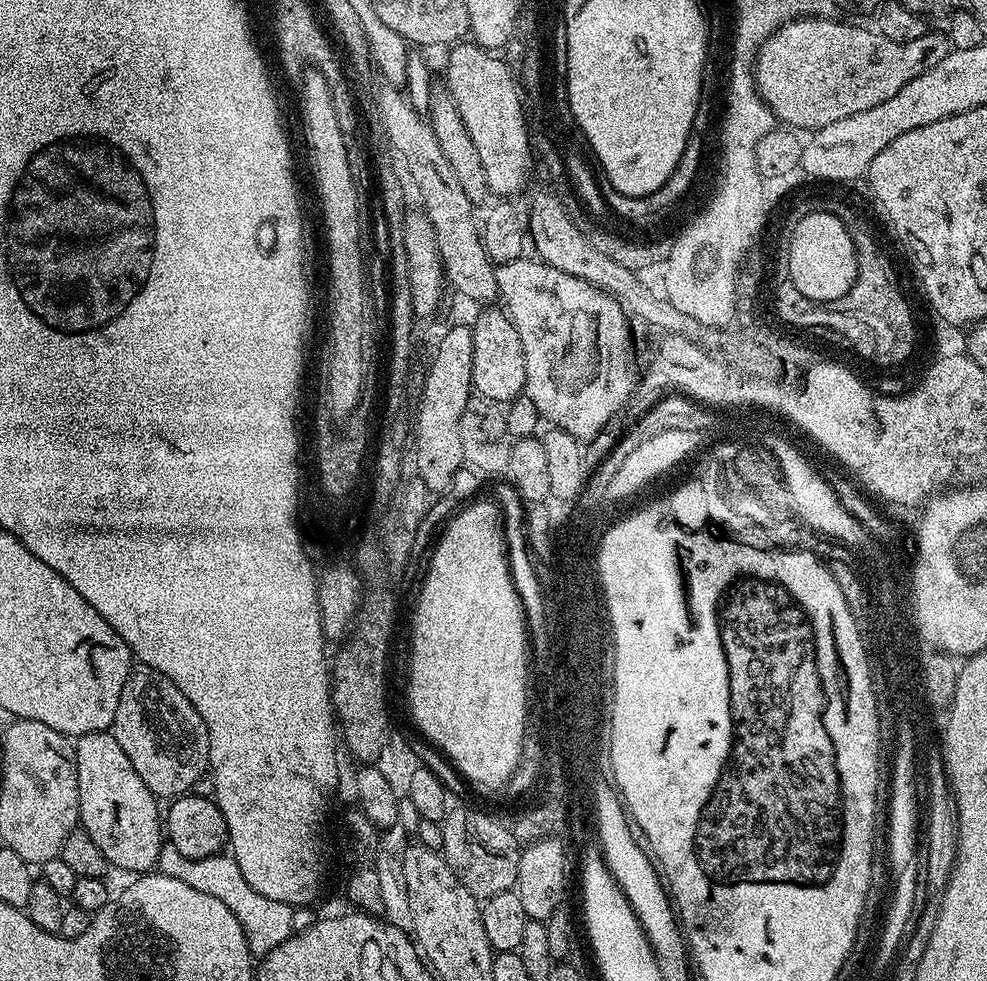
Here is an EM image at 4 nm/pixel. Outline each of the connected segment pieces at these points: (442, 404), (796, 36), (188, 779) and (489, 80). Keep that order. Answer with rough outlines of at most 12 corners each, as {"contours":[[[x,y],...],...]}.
{"contours":[[[467,323],[436,344],[415,409],[418,470],[432,494],[460,468],[474,394]],[[822,16],[756,53],[775,119],[815,130],[894,98],[938,59]],[[129,672],[110,731],[157,798],[209,771],[208,735],[170,678]],[[475,42],[444,80],[489,190],[523,193],[527,147],[517,77]]]}

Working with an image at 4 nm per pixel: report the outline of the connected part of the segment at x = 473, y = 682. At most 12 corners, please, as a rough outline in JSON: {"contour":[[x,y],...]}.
{"contour":[[488,498],[443,525],[408,708],[472,784],[520,748],[525,638]]}

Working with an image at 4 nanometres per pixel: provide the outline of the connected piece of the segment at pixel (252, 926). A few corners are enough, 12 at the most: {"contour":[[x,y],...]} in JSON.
{"contour":[[165,843],[159,871],[218,898],[253,957],[294,934],[293,905],[258,894],[235,855],[186,858]]}

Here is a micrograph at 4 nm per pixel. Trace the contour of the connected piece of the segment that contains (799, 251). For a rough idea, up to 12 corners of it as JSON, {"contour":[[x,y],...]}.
{"contour":[[834,213],[793,228],[789,276],[817,302],[856,281],[856,247]]}

